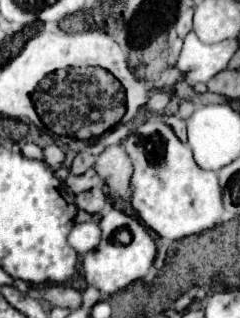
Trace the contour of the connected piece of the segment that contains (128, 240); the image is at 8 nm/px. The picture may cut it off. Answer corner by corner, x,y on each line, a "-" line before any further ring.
109,207
103,213
103,219
99,223
103,235
101,243
95,247
95,251
89,251
83,259
83,269
85,269
85,281
93,287
97,287
105,295
113,295
119,289
125,289
137,279
145,279
147,273
151,271
157,255
157,245
155,239
151,237
151,231
141,225
137,219
129,217
127,213

